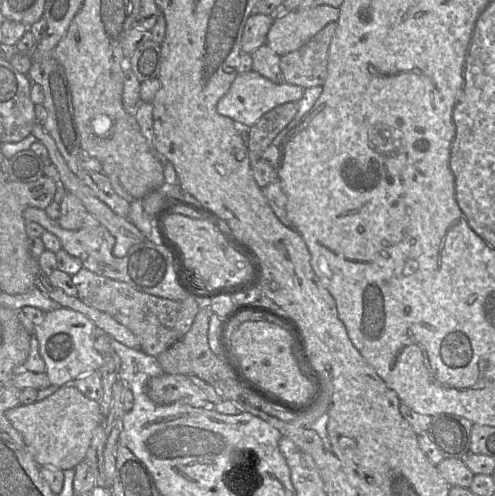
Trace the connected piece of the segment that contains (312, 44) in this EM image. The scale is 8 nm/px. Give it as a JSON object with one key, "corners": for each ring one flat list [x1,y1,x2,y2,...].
{"corners":[[337,23,327,24,299,49,281,56,283,82,304,89,321,86,327,78,328,52]]}

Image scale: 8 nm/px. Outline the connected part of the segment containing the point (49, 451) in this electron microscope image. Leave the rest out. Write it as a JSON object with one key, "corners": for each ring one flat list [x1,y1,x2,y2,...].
{"corners":[[72,385,60,387,54,394,40,402,29,405,18,405,8,409,5,412,5,417,21,434,34,460,40,467,52,467,62,471,74,469,85,459,94,430,99,425,104,425,104,415,101,412,99,402,87,398]]}

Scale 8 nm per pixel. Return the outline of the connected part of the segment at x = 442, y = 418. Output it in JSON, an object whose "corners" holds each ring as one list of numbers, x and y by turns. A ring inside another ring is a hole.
{"corners":[[449,414,431,417,427,432,444,458,458,458,464,461,469,452,471,428,468,419]]}

